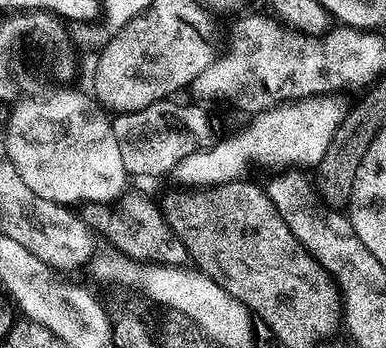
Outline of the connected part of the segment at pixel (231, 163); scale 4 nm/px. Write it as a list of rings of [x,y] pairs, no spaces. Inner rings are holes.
[[[338,95],[302,97],[298,101],[285,101],[282,105],[266,109],[262,113],[253,114],[249,118],[250,126],[243,133],[238,133],[235,137],[228,138],[227,141],[219,140],[213,147],[205,150],[204,157],[207,157],[210,161],[202,161],[198,165],[198,181],[202,184],[199,186],[210,187],[215,183],[237,181],[245,174],[242,172],[249,167],[250,161],[254,165],[259,165],[262,169],[280,169],[278,171],[290,171],[295,167],[306,167],[302,165],[316,167],[320,163],[320,159],[324,159],[340,123],[345,119],[348,112],[348,105],[345,105],[341,101],[342,99]]]

